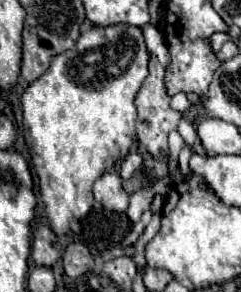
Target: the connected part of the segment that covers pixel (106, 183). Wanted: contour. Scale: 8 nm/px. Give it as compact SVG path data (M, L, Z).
M103 173L93 184L93 194L109 211L125 211L129 205L129 195L125 193L117 173Z

